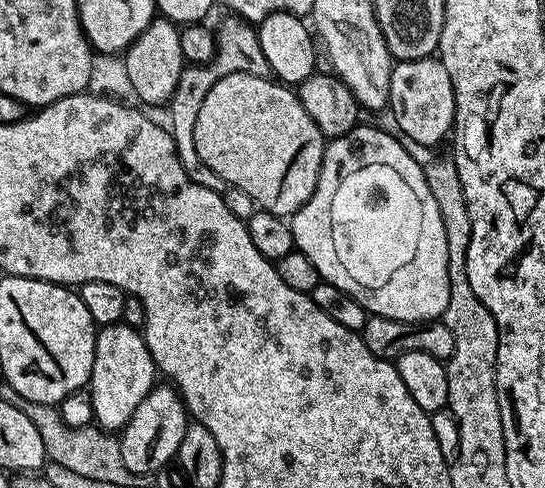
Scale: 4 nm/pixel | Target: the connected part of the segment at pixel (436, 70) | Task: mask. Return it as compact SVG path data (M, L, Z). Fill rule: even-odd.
M404 59L393 64L390 75L390 96L388 108L396 115L397 123L404 133L425 147L437 148L442 138L451 134L454 126L454 90L448 77L448 69L444 69L441 59Z

